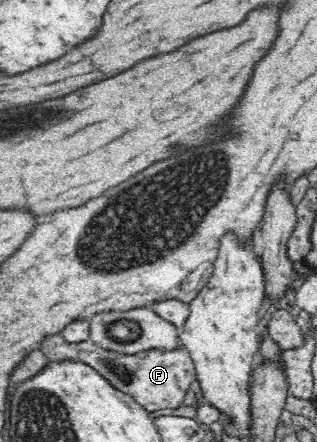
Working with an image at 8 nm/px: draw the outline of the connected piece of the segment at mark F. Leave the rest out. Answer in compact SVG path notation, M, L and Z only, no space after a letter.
M61 333L55 337L45 337L41 343L41 351L49 357L49 361L83 361L91 365L101 376L106 377L111 385L123 393L131 395L147 412L165 408L178 408L196 380L196 370L192 357L184 347L173 352L150 350L143 354L125 356L99 347L89 337L86 340L71 342Z

